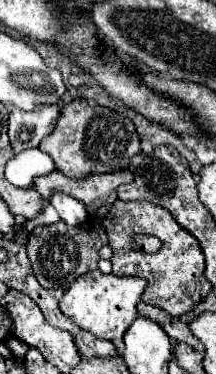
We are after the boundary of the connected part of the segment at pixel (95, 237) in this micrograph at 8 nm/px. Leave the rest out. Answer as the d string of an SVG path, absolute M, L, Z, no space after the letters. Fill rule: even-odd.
M88 219L82 227L70 227L64 221L58 221L54 225L36 227L28 237L26 251L32 271L44 289L68 289L76 277L98 269L98 251L106 243L108 237L96 219Z

